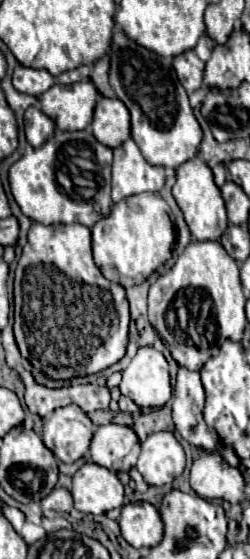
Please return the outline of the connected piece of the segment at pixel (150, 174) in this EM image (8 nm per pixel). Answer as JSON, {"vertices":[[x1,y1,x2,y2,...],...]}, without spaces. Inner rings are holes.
{"vertices":[[134,140,114,150,112,162,112,202,120,202,132,194,160,192,164,186,164,168,150,166]]}

